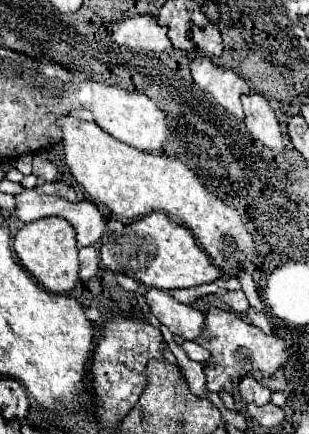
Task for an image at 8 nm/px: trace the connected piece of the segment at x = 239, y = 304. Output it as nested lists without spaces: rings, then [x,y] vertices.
[[[226,290],[226,292],[222,292],[222,296],[220,296],[234,312],[240,312],[240,314],[246,314],[248,312],[248,308],[250,308],[250,304],[248,304],[248,300],[246,300],[246,296],[244,296],[244,292],[242,290],[236,290],[236,292],[230,292],[230,290]]]

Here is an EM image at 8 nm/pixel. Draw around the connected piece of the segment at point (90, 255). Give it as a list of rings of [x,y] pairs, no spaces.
[[[96,246],[80,248],[80,280],[88,280],[98,272],[98,250]]]

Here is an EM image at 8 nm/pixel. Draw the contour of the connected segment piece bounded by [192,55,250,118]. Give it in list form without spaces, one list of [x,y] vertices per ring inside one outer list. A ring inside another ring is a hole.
[[[197,55],[192,60],[192,78],[206,92],[210,92],[218,100],[218,104],[228,106],[230,112],[236,114],[236,118],[244,118],[240,96],[248,94],[250,88],[248,88],[248,84],[238,74],[234,74],[234,70],[218,68],[218,64],[210,62],[208,56]],[[224,92],[226,92],[226,96],[224,96]]]

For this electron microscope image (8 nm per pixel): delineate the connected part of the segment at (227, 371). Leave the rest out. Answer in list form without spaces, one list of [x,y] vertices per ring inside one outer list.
[[[218,308],[208,310],[206,328],[198,344],[208,348],[212,354],[210,364],[204,366],[208,392],[220,392],[226,382],[238,382],[240,378],[248,376],[252,370],[260,370],[264,372],[264,376],[272,376],[288,360],[286,342],[280,336],[264,334],[260,328],[244,322],[238,314]]]

